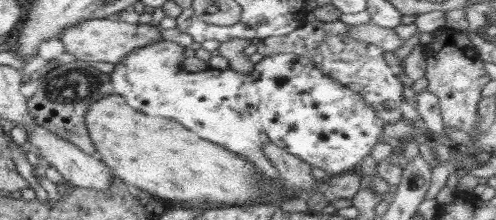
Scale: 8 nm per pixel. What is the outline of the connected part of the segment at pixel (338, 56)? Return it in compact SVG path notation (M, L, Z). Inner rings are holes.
M316 19L306 22L303 27L298 27L290 34L260 39L255 44L256 50L264 56L294 53L309 58L318 70L334 81L340 82L347 89L357 92L374 109L378 118L386 120L387 124L396 124L403 118L401 104L404 86L386 63L382 55L386 50L375 44L350 38L350 27L352 26L340 20L322 22Z

